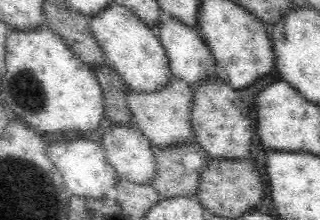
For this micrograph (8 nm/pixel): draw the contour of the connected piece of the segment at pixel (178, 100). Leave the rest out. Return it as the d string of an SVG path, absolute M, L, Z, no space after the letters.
M173 74L160 88L143 91L127 87L124 91L124 100L131 111L135 127L138 127L151 146L155 147L171 147L181 141L195 141L191 126L189 126L191 99L192 87Z

